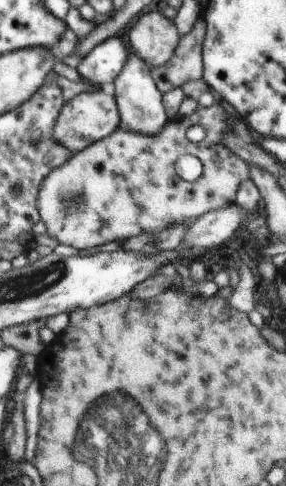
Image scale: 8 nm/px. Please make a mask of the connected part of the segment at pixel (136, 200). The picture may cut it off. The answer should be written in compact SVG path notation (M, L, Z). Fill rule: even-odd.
M216 103L211 107L198 106L189 117L171 119L159 134L141 135L120 128L115 134L91 143L86 150L73 153L73 157L62 166L55 167L51 175L42 180L43 187L38 188L38 215L47 229L47 236L79 252L87 251L89 248L134 238L140 234L157 233L167 227L175 227L175 223L187 223L209 211L229 207L234 203L239 185L249 178L250 167L241 157L231 155L230 149L223 144L224 136L229 133L225 119L227 113ZM194 125L201 126L205 131L205 137L199 143L191 143L185 137L185 129ZM184 154L197 157L201 163L202 173L195 181L182 181L175 175L175 159Z

